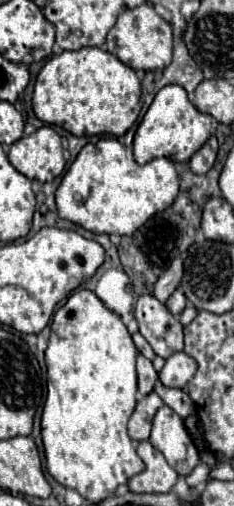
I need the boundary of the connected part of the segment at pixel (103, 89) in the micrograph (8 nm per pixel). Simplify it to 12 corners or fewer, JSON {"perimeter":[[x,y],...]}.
{"perimeter":[[99,47],[53,55],[33,111],[77,137],[121,137],[135,71]]}

